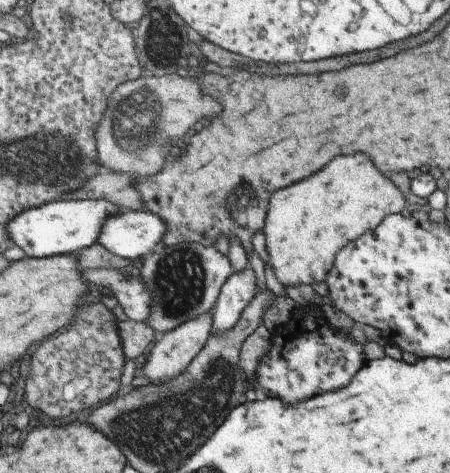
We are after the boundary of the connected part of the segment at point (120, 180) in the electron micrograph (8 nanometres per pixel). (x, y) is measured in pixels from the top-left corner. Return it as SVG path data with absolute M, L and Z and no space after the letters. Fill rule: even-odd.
M103 170L94 178L90 178L63 200L70 199L104 199L118 206L122 211L144 211L144 204L140 202L138 190L132 188L132 178L127 173L114 173Z

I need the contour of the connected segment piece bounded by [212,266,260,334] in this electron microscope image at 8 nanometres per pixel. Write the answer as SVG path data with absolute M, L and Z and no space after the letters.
M250 266L241 271L233 270L230 278L222 286L222 290L212 308L212 334L224 334L224 332L234 328L234 324L240 320L243 310L259 291L256 274Z

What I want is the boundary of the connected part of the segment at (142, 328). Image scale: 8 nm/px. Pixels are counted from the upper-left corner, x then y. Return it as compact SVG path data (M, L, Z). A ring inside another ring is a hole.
M131 320L118 321L117 324L126 359L140 356L160 336L148 324L137 324Z

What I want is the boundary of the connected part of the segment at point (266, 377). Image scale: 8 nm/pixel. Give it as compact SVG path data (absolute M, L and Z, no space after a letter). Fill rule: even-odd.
M296 306L288 323L271 332L270 350L256 366L256 376L247 380L249 388L265 398L280 398L288 406L298 406L317 394L348 386L367 363L364 344L354 341L350 331L333 328L320 306Z

